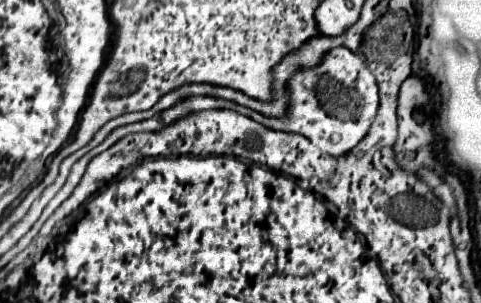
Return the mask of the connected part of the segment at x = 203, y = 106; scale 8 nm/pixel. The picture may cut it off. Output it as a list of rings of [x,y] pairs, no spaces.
[[[335,48],[331,50],[323,62],[307,72],[299,72],[295,74],[295,78],[291,78],[289,82],[289,110],[287,116],[277,120],[277,118],[265,118],[249,108],[243,108],[235,102],[227,102],[227,100],[219,100],[219,98],[207,98],[207,96],[199,96],[199,98],[189,98],[181,104],[177,104],[175,108],[167,110],[159,116],[145,120],[145,122],[137,122],[137,124],[129,124],[129,126],[121,126],[117,130],[113,130],[107,140],[103,144],[97,146],[99,154],[103,150],[107,150],[109,146],[113,146],[117,140],[121,140],[127,134],[133,132],[157,132],[163,126],[169,126],[193,112],[201,112],[201,110],[213,110],[213,108],[221,108],[221,110],[237,110],[243,116],[249,116],[253,120],[257,120],[259,124],[271,128],[271,130],[281,130],[281,132],[293,132],[293,134],[305,134],[315,146],[319,146],[325,154],[329,156],[345,156],[347,152],[351,152],[351,148],[357,146],[357,142],[361,142],[375,116],[377,116],[377,108],[379,108],[379,92],[377,92],[377,80],[375,76],[369,72],[365,60],[361,56],[357,56],[355,52],[347,50],[347,48]]]

